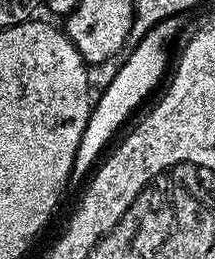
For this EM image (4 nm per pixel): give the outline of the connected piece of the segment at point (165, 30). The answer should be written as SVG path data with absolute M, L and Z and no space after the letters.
M177 16L161 22L156 28L149 30L149 34L145 34L145 38L141 38L141 42L136 48L132 48L126 53L127 61L119 64L119 73L115 75L113 82L109 82L109 90L105 90L101 102L97 102L92 107L91 117L85 126L85 134L77 146L77 154L71 167L70 183L72 185L79 183L82 185L88 179L89 173L96 167L97 161L104 155L103 147L107 143L110 145L116 139L115 131L130 118L131 111L154 90L155 83L162 78L163 71L167 68L167 47L170 46L171 39L178 34L179 23L181 20Z

